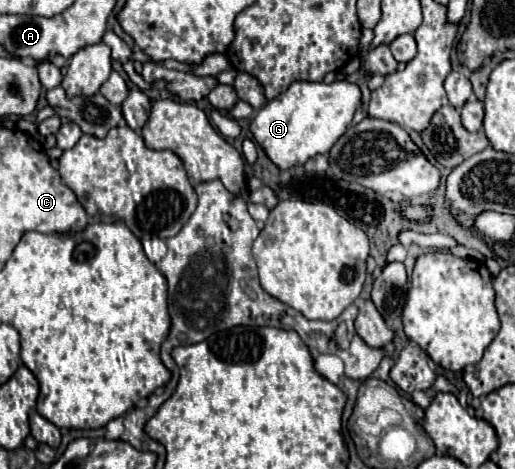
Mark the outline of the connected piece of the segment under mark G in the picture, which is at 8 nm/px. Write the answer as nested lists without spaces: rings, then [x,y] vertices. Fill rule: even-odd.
[[[294,82],[278,98],[266,102],[252,118],[250,130],[254,140],[264,148],[266,156],[280,168],[304,164],[308,158],[326,154],[332,144],[346,132],[356,108],[360,106],[360,90],[350,82]]]

